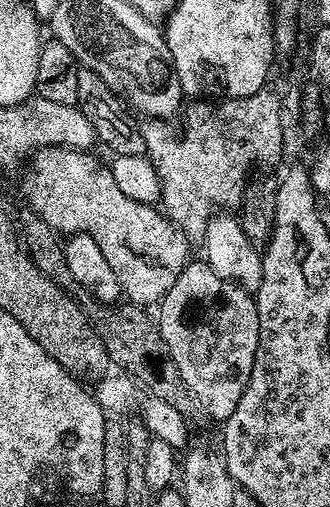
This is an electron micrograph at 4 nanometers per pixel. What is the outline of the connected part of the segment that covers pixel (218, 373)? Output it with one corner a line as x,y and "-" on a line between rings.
205,262
194,263
187,263
176,282
172,282
168,294
157,305
156,323
172,361
180,370
180,378
196,394
201,411
207,412
217,422
224,422
232,410
236,410
236,402
240,402
252,374
258,345
258,307
255,297
247,289
220,278
220,274
213,272

